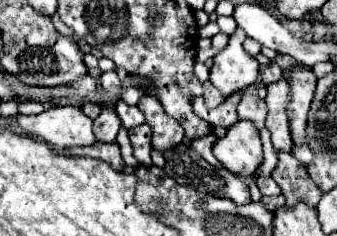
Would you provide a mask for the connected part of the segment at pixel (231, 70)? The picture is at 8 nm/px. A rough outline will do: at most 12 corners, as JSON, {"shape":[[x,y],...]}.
{"shape":[[236,30],[214,56],[210,82],[224,98],[254,84],[258,60]]}

